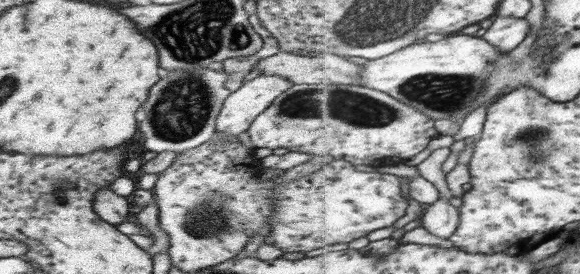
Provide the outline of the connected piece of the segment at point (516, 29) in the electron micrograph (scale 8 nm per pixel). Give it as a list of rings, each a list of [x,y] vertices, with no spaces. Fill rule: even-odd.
[[[497,17],[493,19],[493,24],[486,30],[484,38],[503,54],[507,54],[528,37],[531,27],[526,18]]]

